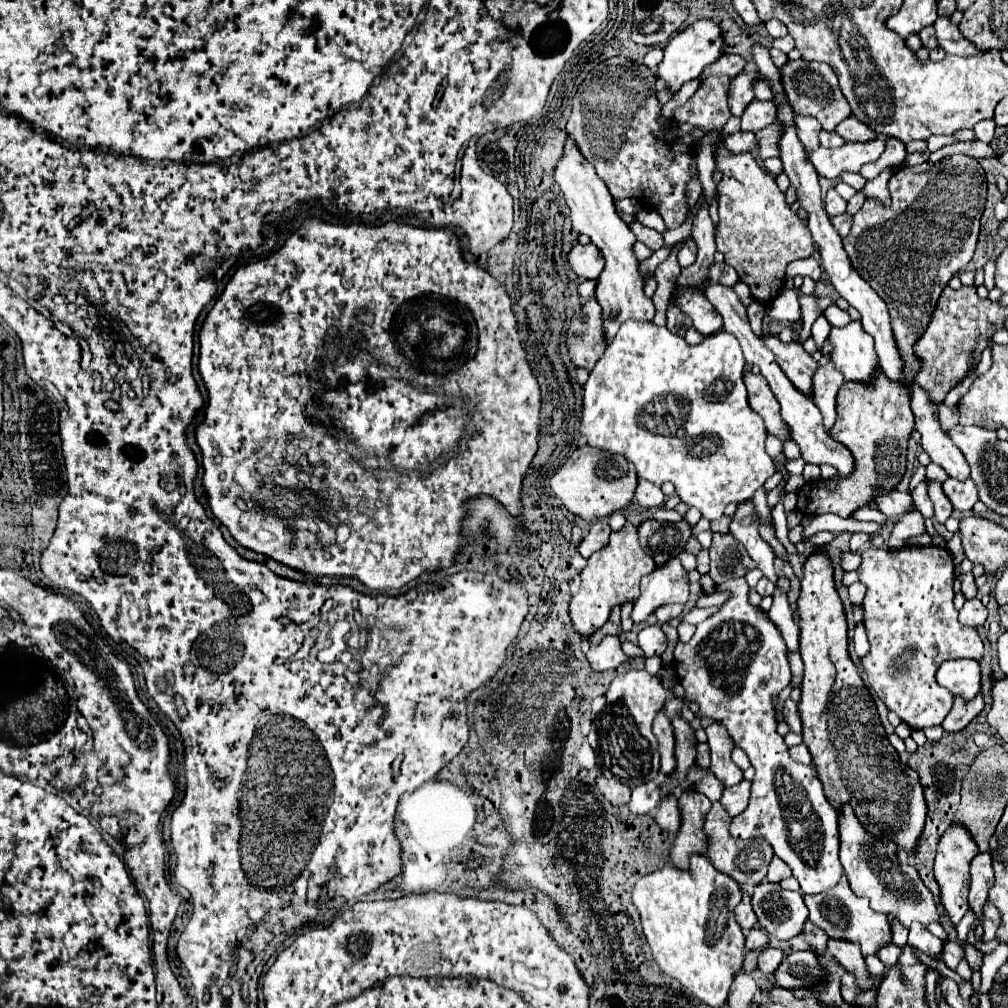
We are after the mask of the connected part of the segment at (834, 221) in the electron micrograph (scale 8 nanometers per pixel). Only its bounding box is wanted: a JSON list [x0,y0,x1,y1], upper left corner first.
[829,213,851,237]

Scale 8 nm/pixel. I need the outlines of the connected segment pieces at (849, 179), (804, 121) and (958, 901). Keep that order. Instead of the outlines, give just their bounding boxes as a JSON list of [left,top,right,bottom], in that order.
[[841,173,867,191],[795,115,821,149],[935,825,977,927]]

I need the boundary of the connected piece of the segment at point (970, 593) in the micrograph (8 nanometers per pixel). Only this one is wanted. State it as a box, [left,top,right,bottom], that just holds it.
[957,573,977,599]

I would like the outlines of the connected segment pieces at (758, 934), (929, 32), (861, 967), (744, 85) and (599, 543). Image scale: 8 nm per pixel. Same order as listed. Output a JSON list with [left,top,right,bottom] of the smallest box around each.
[[745,931,769,951],[919,25,937,49],[827,941,873,991],[729,71,761,117],[579,519,611,559]]

